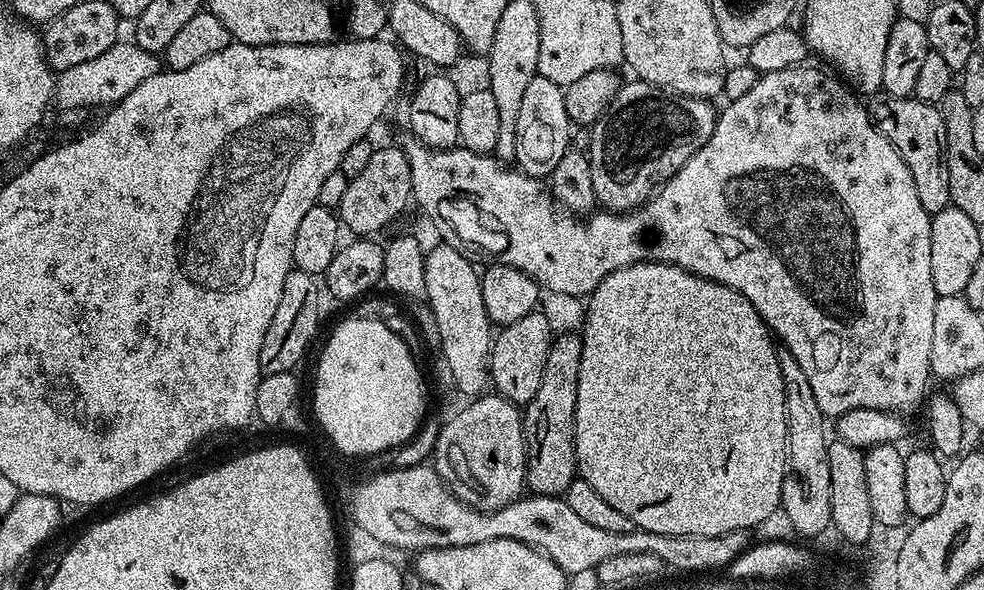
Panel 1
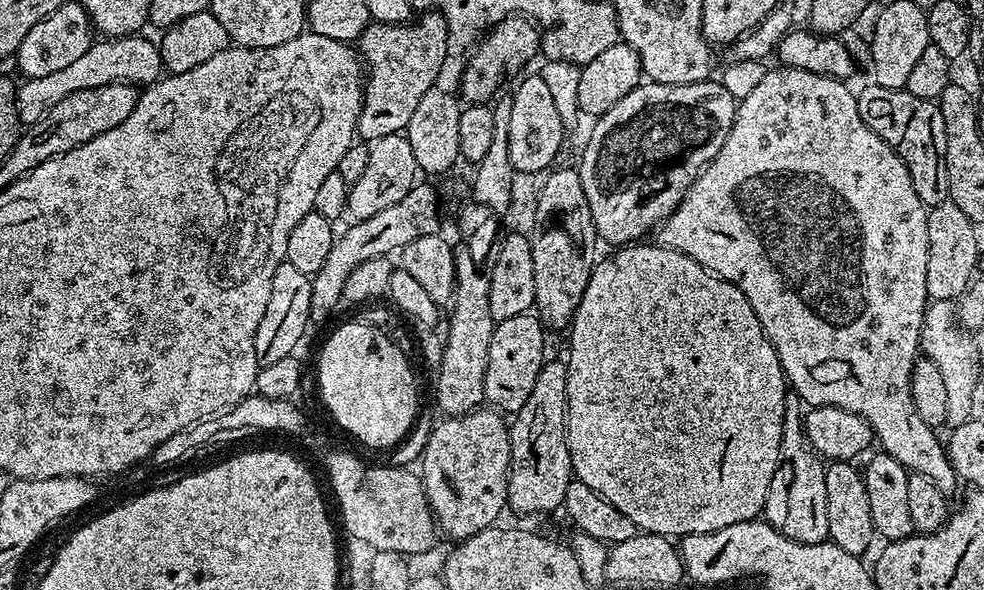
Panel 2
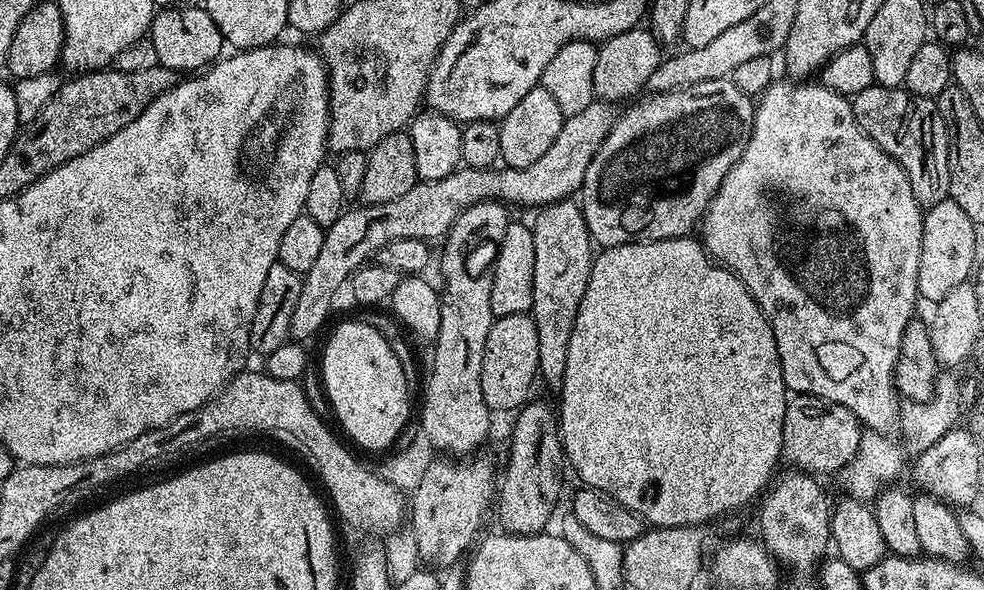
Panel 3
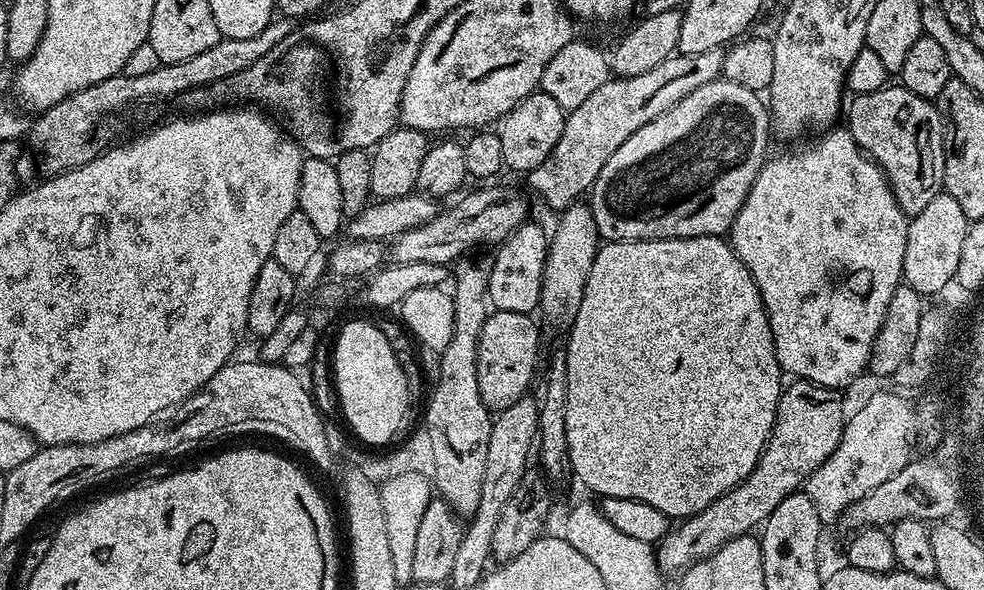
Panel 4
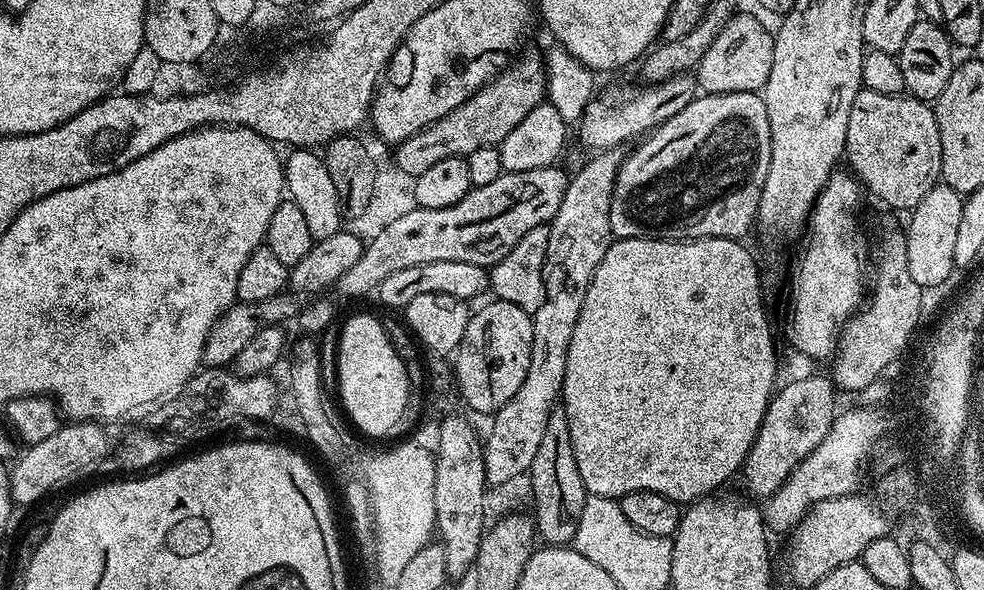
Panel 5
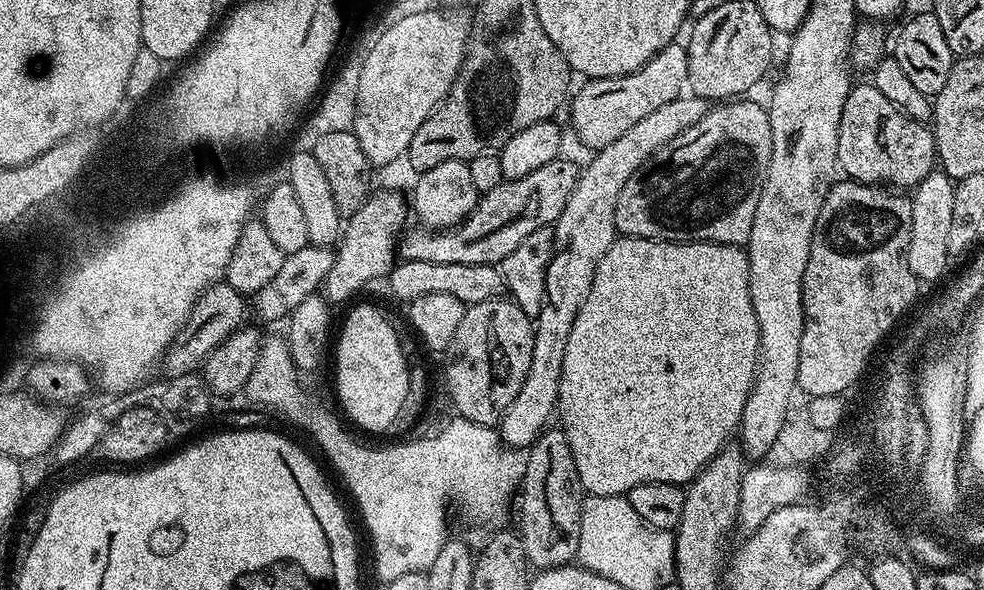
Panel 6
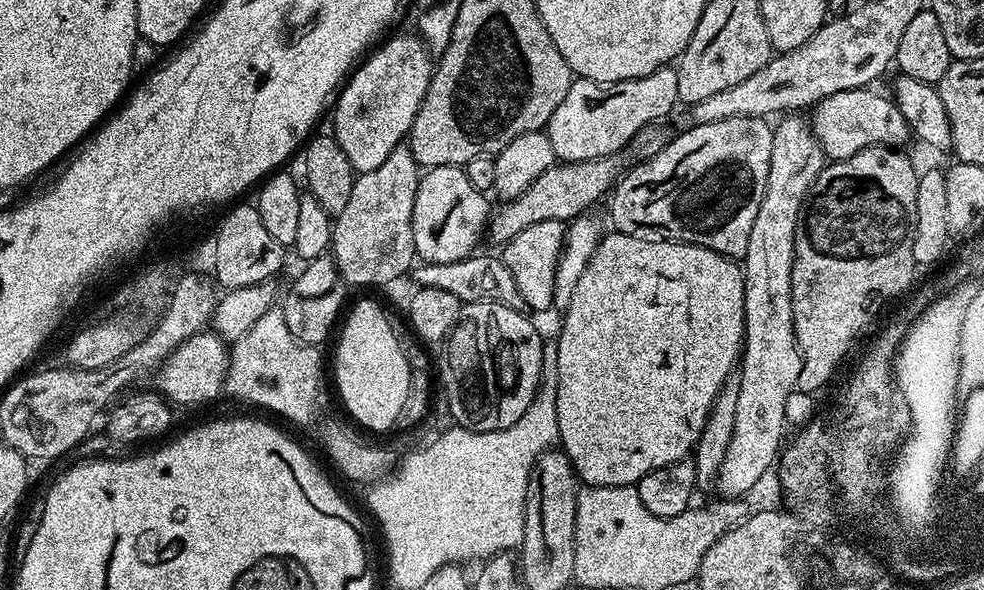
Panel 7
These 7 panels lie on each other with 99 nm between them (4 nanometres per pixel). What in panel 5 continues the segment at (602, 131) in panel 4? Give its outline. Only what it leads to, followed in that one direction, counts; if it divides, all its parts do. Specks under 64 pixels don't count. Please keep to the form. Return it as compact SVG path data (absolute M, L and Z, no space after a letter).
M688 72L643 86L645 88L608 88L594 95L578 124L581 142L591 150L619 149L626 140L643 137L662 122L674 118L674 114L686 107L698 92L698 81Z

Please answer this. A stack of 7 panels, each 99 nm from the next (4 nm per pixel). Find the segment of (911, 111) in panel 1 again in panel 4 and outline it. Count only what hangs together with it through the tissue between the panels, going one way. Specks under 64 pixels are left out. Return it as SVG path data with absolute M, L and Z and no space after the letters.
M885 86L870 94L853 95L852 105L846 108L846 127L864 155L870 157L884 172L898 206L905 216L911 218L917 216L935 196L941 195L944 186L944 129L940 111L933 101L924 100L903 86L892 87Z

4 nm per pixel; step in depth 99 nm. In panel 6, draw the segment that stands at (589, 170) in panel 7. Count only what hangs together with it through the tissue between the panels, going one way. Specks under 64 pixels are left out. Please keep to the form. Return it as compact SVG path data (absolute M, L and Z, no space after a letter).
M557 158L554 162L546 162L546 166L538 166L538 170L526 174L526 178L505 179L494 186L494 190L483 193L472 213L453 228L433 230L423 226L409 227L400 238L399 259L499 265L506 254L516 249L529 234L534 234L534 230L555 225L562 210L566 210L566 202L570 202L570 194L579 176L580 168L574 162Z

